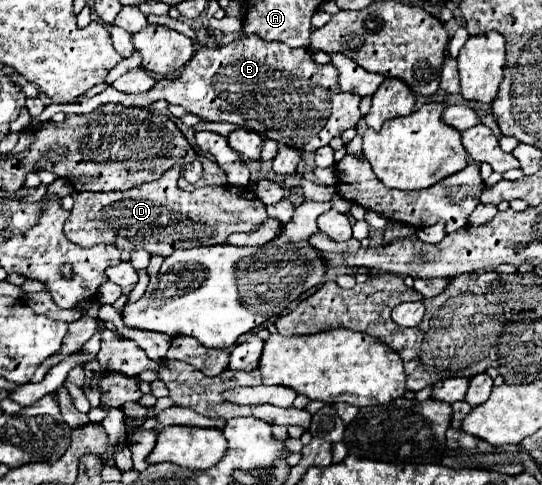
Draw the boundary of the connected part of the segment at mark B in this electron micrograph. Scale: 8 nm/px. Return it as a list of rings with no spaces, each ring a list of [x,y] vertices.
[[[240,36],[220,48],[198,48],[178,80],[160,80],[154,90],[138,96],[122,96],[108,86],[92,98],[80,98],[68,104],[52,102],[40,116],[31,118],[28,129],[51,120],[56,112],[90,114],[108,102],[126,108],[146,108],[156,100],[180,104],[186,112],[206,122],[230,122],[260,132],[266,138],[304,152],[316,152],[328,146],[332,138],[342,136],[344,130],[354,128],[362,118],[358,108],[360,96],[350,96],[338,88],[338,70],[332,64],[322,66],[312,62],[308,50],[302,48],[296,50],[282,42],[264,42],[258,36]]]

